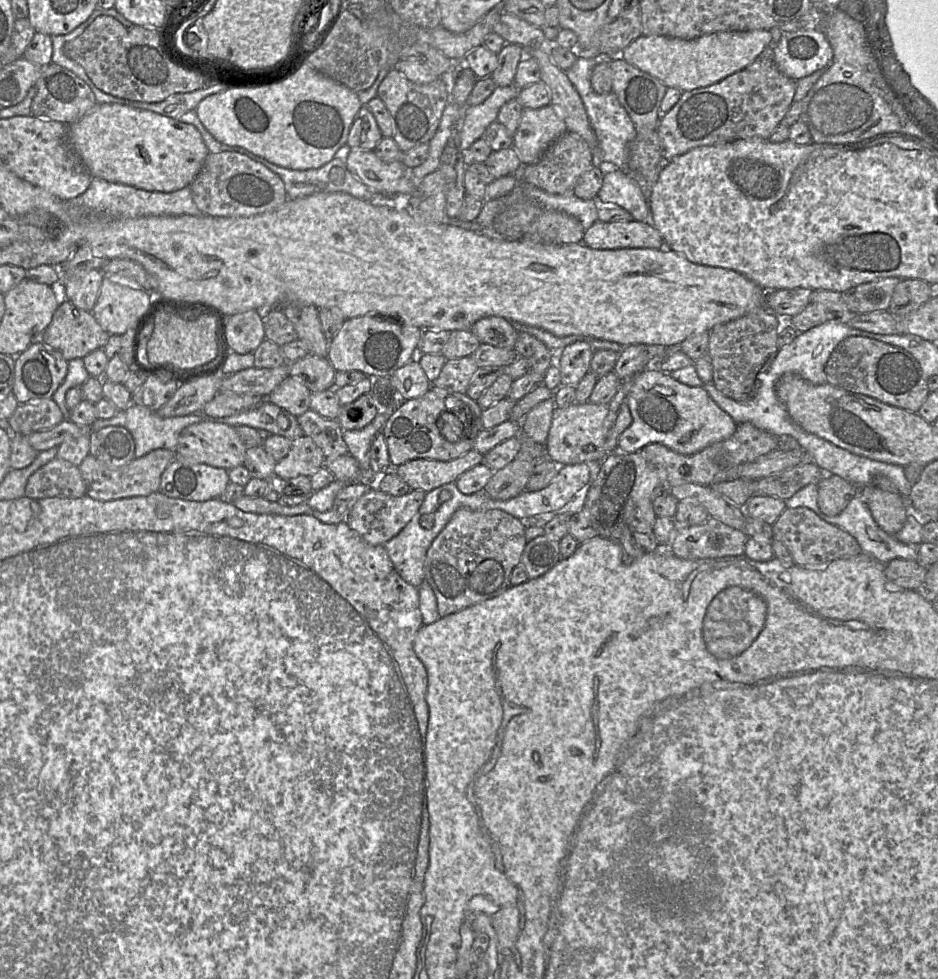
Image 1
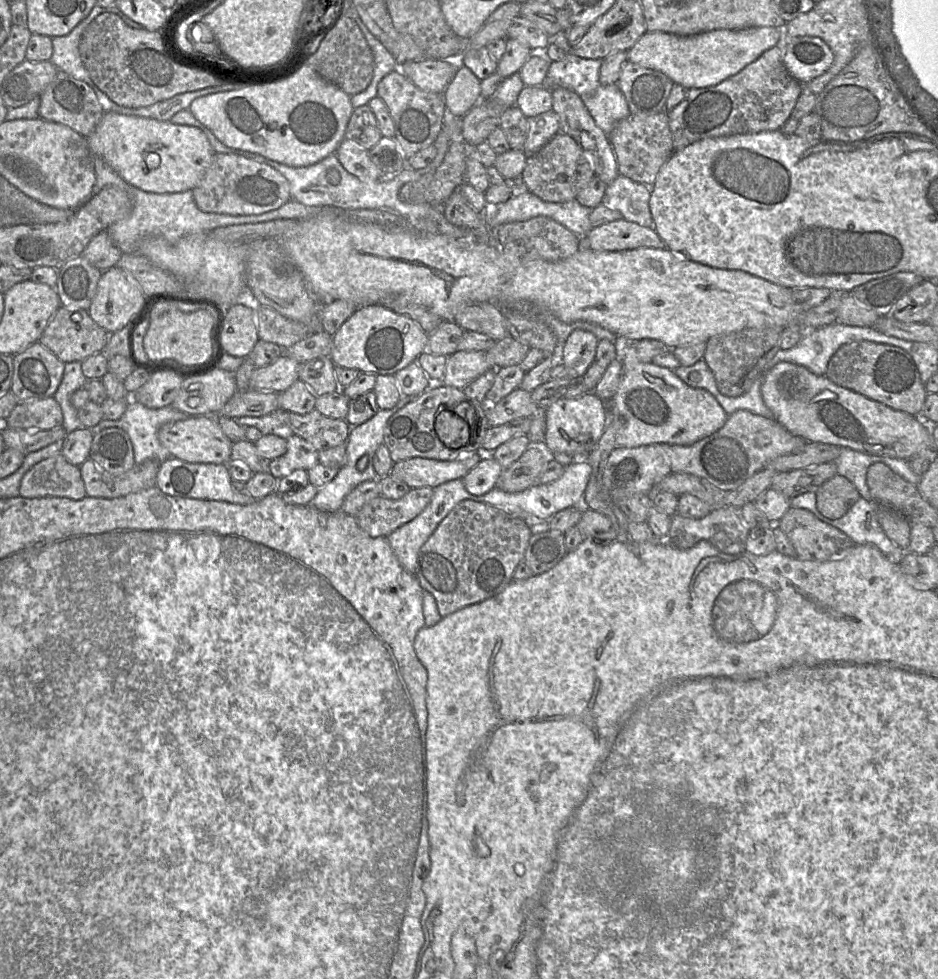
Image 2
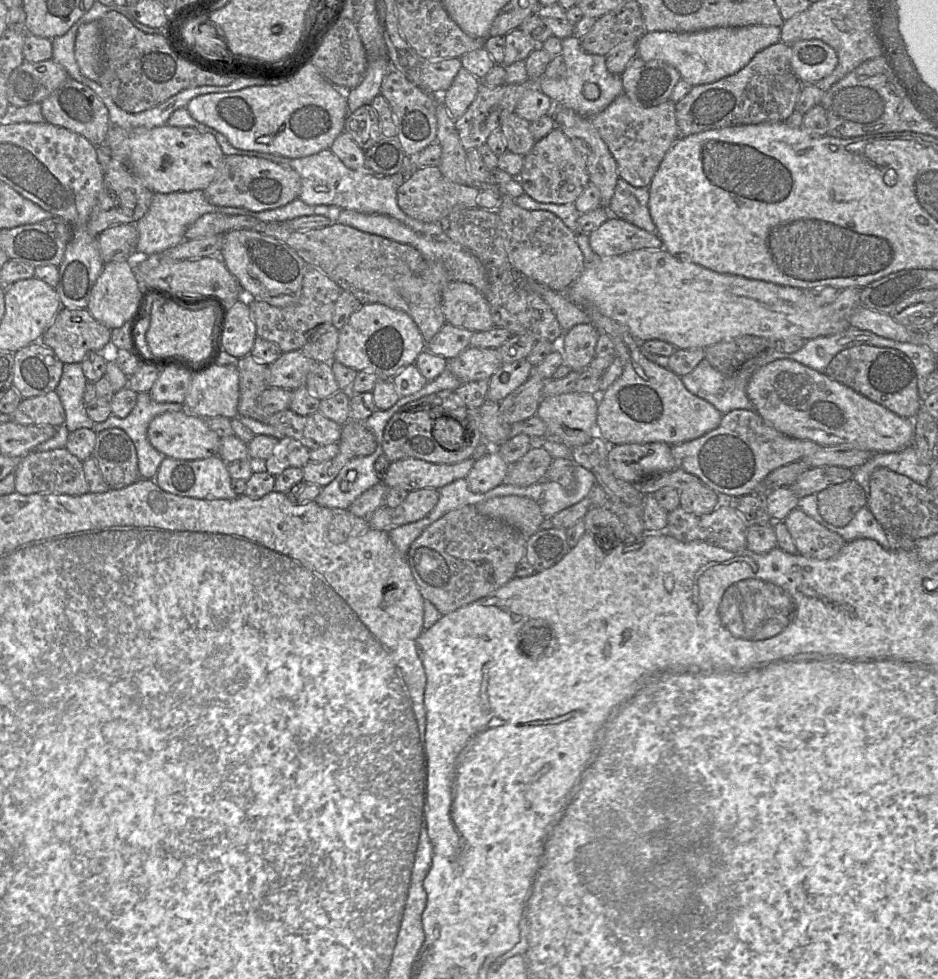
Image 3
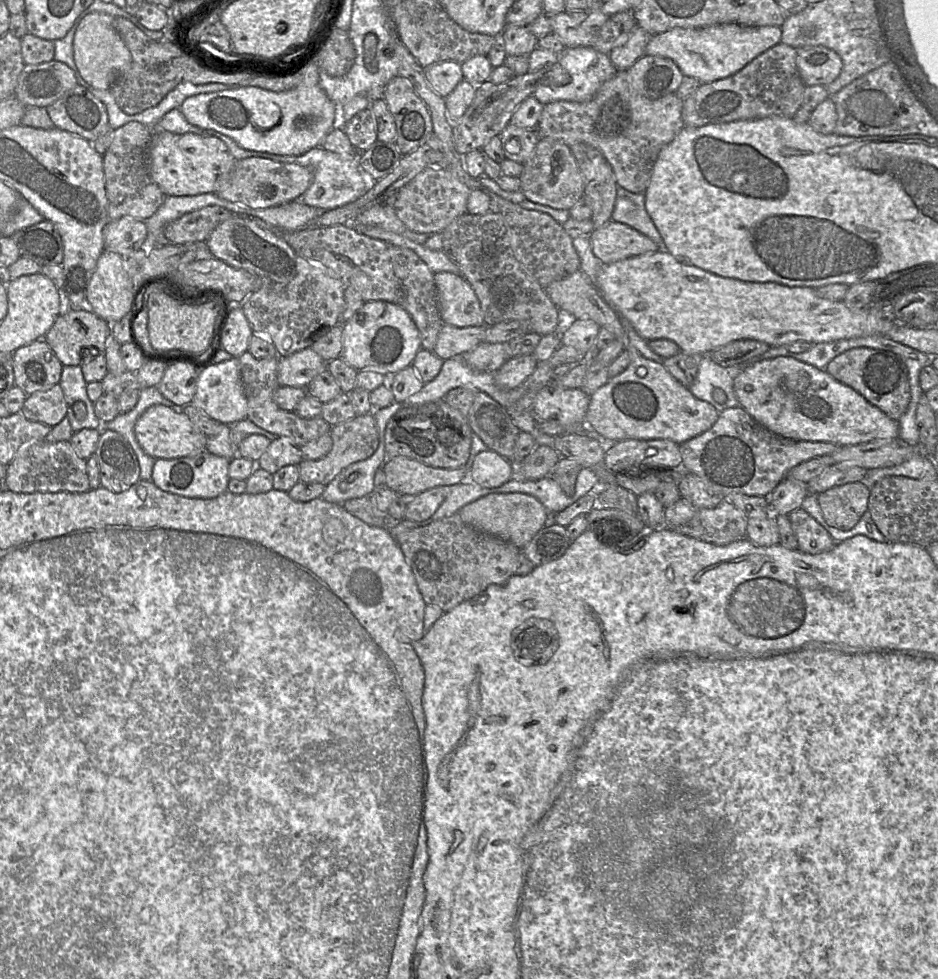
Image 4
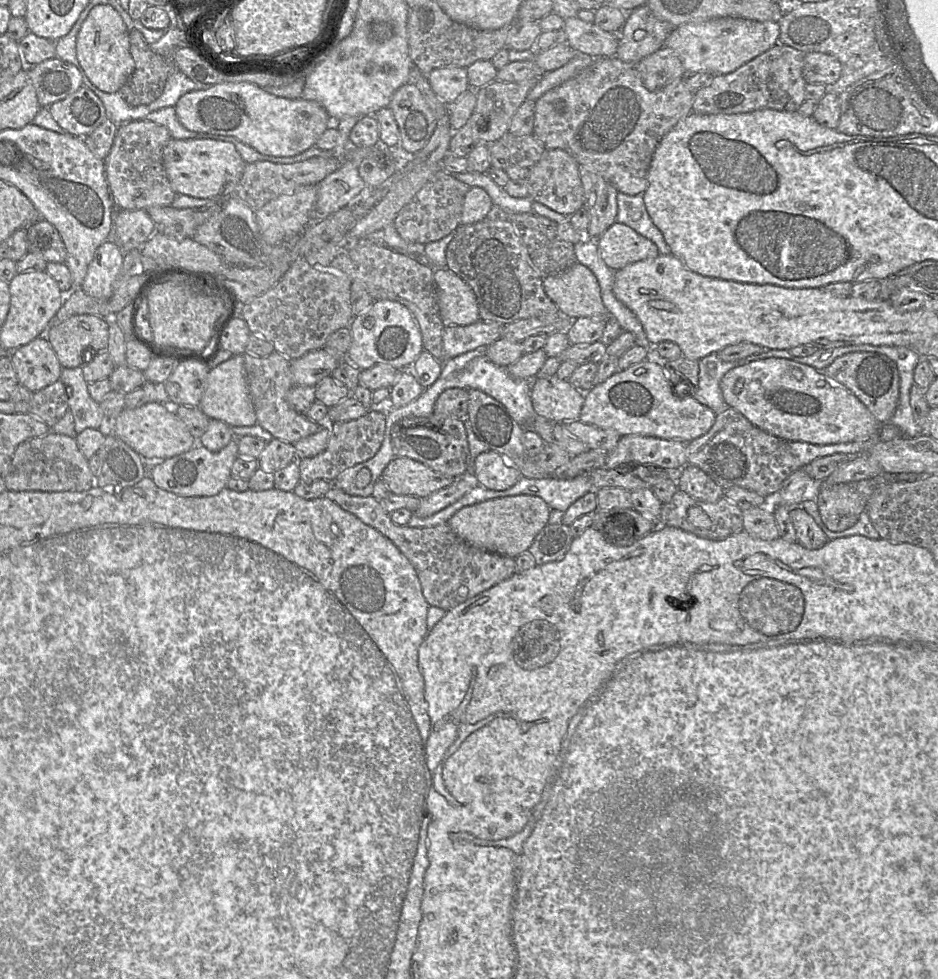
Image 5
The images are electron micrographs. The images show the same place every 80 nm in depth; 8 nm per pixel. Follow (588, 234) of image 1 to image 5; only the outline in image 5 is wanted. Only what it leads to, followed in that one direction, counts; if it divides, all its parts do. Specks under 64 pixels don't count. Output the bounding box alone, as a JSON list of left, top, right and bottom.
[596,222,660,272]

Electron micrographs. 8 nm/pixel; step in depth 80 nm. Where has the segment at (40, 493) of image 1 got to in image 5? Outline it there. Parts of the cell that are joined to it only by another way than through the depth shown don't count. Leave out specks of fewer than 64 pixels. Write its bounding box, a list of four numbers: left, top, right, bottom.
[4,430,95,491]

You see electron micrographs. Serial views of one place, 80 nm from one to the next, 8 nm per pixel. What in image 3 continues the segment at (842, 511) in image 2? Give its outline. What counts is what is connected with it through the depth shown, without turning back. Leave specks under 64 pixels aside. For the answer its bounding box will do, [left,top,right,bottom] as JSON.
[818,480,867,527]

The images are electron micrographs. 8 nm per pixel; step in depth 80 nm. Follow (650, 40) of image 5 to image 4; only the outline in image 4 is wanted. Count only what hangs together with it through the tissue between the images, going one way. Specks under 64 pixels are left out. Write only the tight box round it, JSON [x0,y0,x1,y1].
[608,24,652,71]

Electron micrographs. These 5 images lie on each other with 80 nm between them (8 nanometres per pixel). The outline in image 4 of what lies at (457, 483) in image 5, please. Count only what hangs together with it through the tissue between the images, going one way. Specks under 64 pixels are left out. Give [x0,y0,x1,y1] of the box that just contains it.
[404,486,450,521]

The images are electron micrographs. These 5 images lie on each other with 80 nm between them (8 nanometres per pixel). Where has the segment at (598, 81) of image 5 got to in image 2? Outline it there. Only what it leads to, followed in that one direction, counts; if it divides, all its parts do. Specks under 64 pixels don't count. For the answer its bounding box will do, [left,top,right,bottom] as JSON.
[608,110,674,187]

